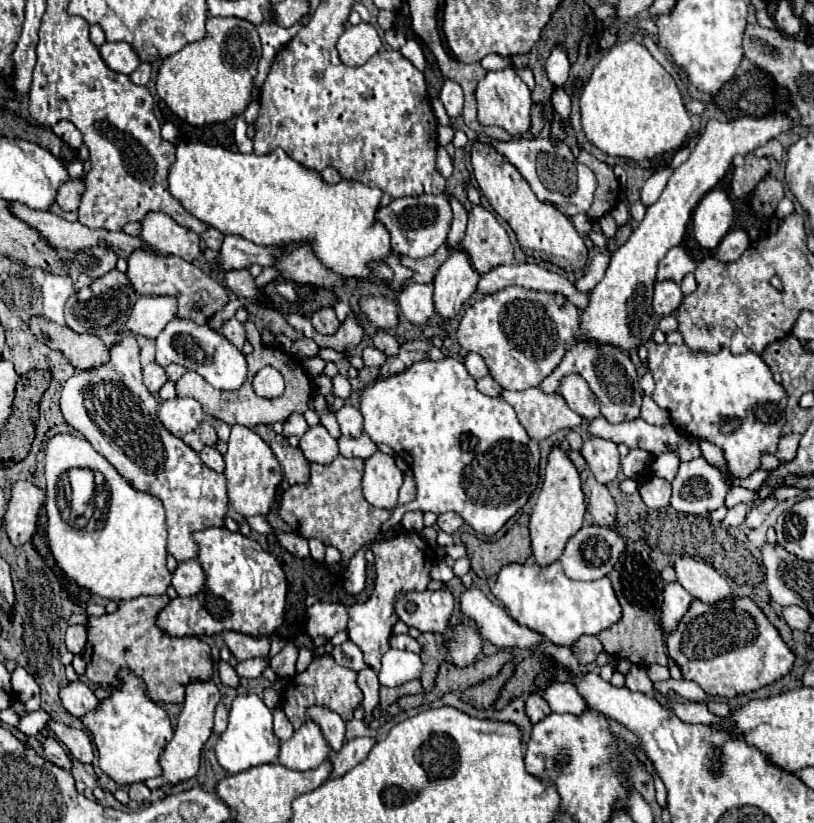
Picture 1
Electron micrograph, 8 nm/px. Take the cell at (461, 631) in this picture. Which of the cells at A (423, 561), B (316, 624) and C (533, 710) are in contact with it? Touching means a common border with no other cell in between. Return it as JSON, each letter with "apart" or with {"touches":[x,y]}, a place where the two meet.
{"A":"apart","B":"apart","C":"apart"}

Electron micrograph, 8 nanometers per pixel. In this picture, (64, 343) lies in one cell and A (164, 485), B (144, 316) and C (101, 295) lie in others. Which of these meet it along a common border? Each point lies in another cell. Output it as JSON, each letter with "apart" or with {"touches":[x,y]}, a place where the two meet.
{"A":{"touches":[98,366]},"B":"apart","C":{"touches":[81,333]}}

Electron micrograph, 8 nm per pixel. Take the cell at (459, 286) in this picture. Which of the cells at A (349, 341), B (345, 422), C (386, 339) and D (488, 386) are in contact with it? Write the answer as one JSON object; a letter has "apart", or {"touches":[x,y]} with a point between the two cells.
{"A":"apart","B":"apart","C":"apart","D":"apart"}

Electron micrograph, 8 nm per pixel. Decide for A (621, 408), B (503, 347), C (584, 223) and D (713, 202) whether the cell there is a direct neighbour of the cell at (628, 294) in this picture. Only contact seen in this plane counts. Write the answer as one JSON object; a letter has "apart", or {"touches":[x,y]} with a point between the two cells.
{"A":{"touches":[604,343]},"B":{"touches":[579,324]},"C":"apart","D":{"touches":[698,203]}}

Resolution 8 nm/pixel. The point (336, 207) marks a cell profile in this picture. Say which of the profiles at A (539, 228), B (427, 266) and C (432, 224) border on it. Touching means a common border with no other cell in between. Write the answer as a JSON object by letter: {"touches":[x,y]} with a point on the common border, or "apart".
{"A":"apart","B":{"touches":[408,267]},"C":{"touches":[388,232]}}

